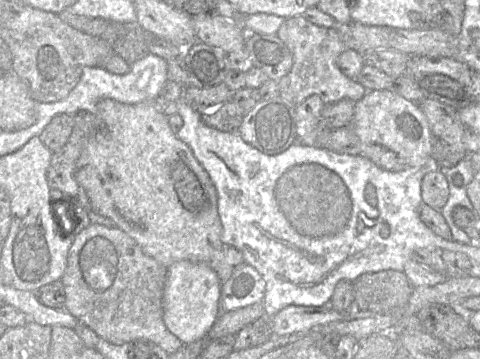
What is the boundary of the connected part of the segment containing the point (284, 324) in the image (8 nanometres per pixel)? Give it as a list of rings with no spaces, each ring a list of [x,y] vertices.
[[[289,305],[269,318],[273,336],[285,336],[337,321],[344,313],[330,305],[321,307]]]

